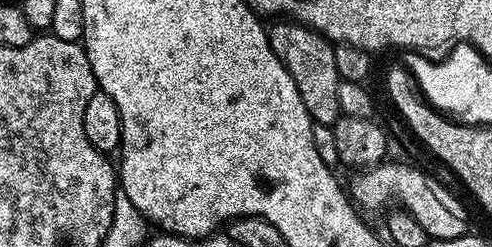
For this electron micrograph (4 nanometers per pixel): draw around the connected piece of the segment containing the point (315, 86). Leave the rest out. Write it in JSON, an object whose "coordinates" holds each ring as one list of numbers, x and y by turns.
{"coordinates":[[280,21,276,28,268,31,268,40,286,73,294,77,294,85,298,88,298,97,302,97,302,105,306,105,306,113,313,123,321,123,331,127,340,118,338,105,338,85,341,77,336,64,336,47,316,31,302,27,295,21]]}

